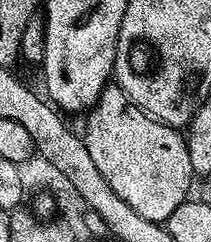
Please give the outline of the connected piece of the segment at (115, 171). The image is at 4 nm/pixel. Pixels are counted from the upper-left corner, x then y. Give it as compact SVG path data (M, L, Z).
M118 85L102 89L86 119L88 124L82 130L82 138L86 149L90 149L94 169L106 177L106 185L110 185L138 217L167 224L170 213L189 198L188 190L194 182L187 138L177 128L146 114Z

